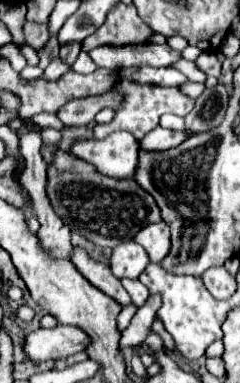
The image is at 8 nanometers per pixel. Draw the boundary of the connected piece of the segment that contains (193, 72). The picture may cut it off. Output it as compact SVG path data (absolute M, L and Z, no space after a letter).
M179 58L171 68L181 70L181 72L187 76L187 80L191 80L191 82L205 82L205 78L207 78L207 76L193 64L193 62L183 60L183 58Z

